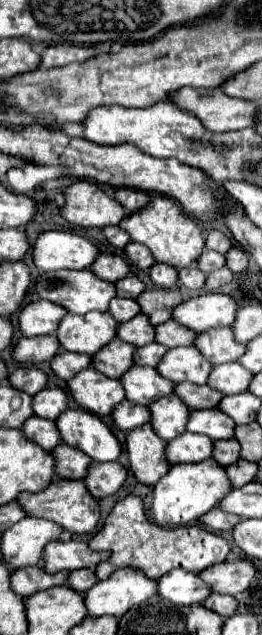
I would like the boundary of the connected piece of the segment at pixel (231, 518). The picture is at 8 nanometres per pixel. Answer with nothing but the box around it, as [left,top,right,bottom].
[200,508,242,532]

